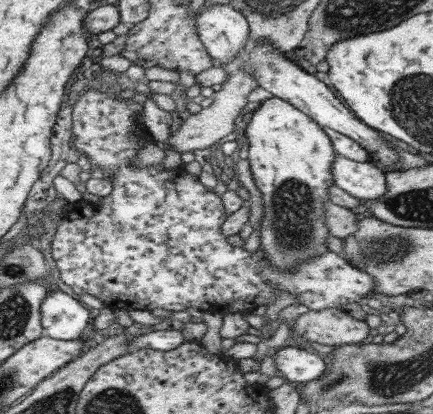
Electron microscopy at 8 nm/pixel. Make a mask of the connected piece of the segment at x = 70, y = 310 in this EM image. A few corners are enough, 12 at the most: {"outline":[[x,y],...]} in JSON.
{"outline":[[60,290],[40,303],[43,335],[76,340],[93,312]]}

